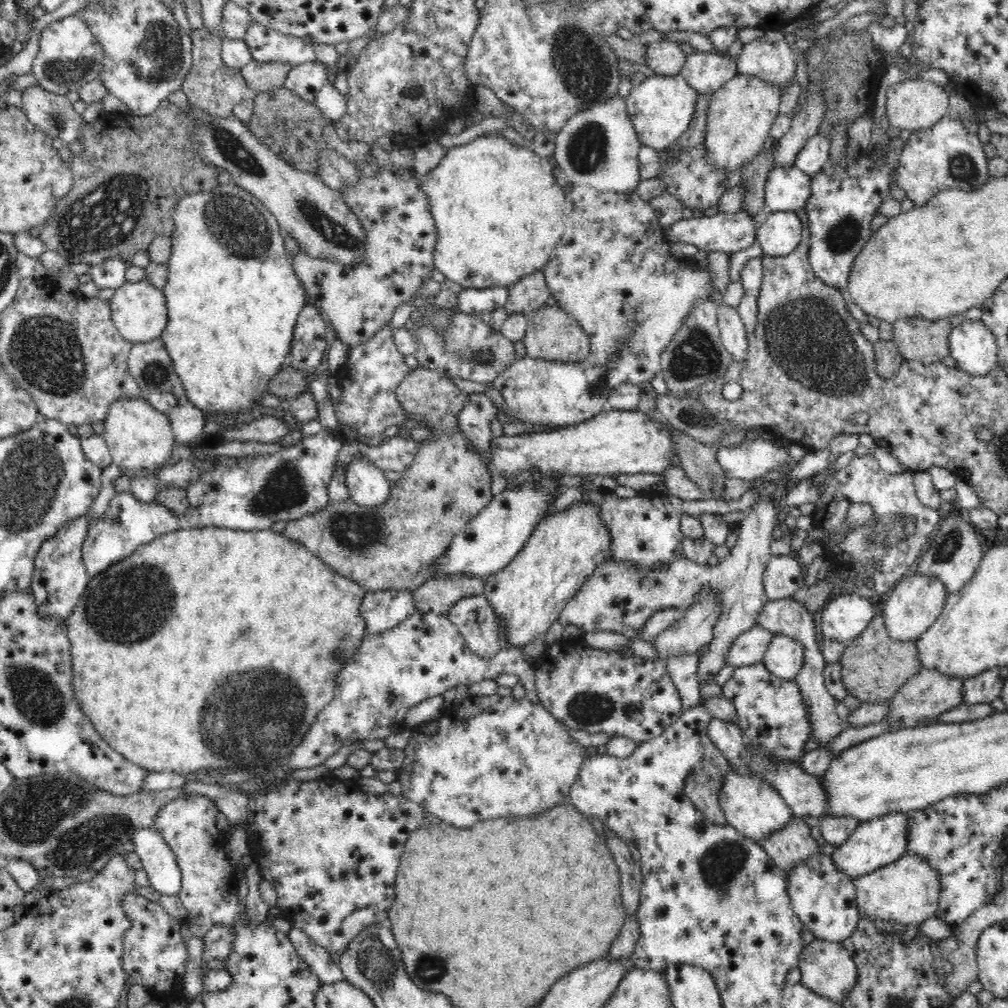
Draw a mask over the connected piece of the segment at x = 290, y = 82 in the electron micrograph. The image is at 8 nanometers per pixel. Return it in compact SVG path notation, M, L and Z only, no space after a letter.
M315 59L313 62L308 61L293 66L288 72L283 87L288 88L304 101L314 102L318 92L328 82L326 65L320 63Z

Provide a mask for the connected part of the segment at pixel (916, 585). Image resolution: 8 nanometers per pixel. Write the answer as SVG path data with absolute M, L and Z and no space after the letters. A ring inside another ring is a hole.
M908 574L888 594L883 608L883 619L886 622L888 636L894 641L916 641L936 622L947 601L947 590L944 583L928 575Z

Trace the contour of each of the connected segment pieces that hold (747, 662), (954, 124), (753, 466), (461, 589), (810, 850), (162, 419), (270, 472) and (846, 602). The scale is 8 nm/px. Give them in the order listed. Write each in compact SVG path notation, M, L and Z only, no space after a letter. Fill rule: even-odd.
M755 625L747 632L740 634L738 639L730 644L726 654L726 664L735 668L754 665L763 660L773 634L760 625Z
M941 118L928 130L911 132L896 170L896 184L915 205L927 203L943 190L978 190L991 178L982 142L977 134L970 134L958 118Z
M765 439L744 440L738 446L720 447L717 461L726 476L742 480L754 480L776 468L788 473L794 466L788 447Z
M466 574L428 579L411 591L412 598L418 611L448 614L451 606L461 598L482 595L486 579L487 576Z
M793 817L786 826L760 840L760 844L776 866L788 873L812 854L818 854L820 845L817 840L818 835L802 817Z
M122 398L114 401L103 424L103 439L107 442L112 462L121 470L153 471L172 458L176 442L169 418L144 398Z
M322 427L317 434L302 437L299 443L284 447L271 455L228 457L220 461L210 473L202 472L196 482L187 489L188 511L184 514L192 529L206 527L231 530L270 530L274 522L288 523L323 510L330 501L329 484L335 468L335 460L345 443L339 432Z
M848 593L827 602L821 615L824 637L846 644L860 637L875 617L874 600Z

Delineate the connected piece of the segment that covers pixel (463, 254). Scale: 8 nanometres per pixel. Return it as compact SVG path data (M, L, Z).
M497 132L478 136L474 140L470 140L468 144L462 144L462 146L448 148L446 156L442 158L438 166L421 177L419 182L420 190L423 190L423 193L427 196L430 212L436 227L436 246L433 256L436 270L440 270L446 279L461 284L464 289L484 289L502 286L510 288L523 276L544 268L548 264L553 250L559 243L565 229L563 218L567 203L565 202L564 190L562 186L558 185L552 173L553 168L554 163L549 159L541 158L534 151L530 152L530 150L518 146L518 144L512 144L512 142L509 142L502 134Z

